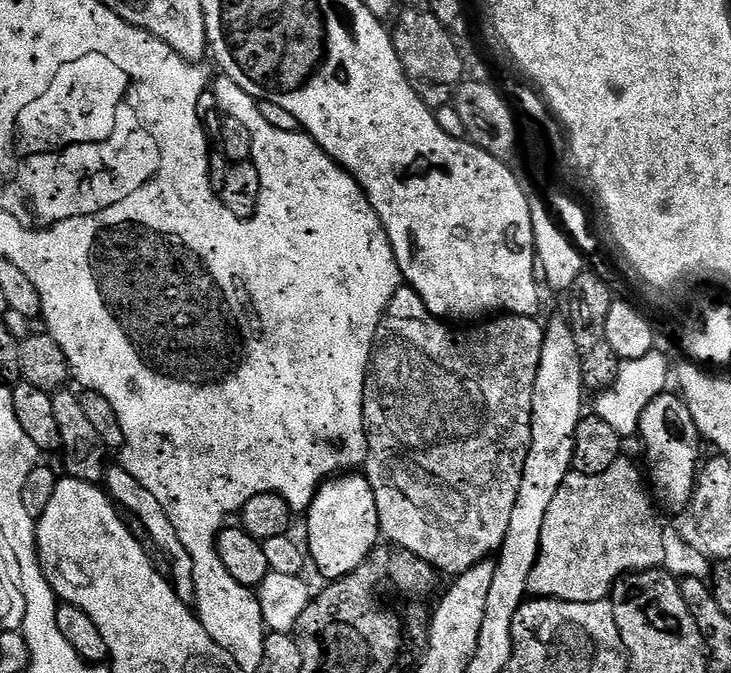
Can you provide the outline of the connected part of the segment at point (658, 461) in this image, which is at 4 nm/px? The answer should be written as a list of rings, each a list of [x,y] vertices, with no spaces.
[[[676,394],[654,398],[654,402],[650,402],[642,414],[638,436],[639,439],[644,439],[644,452],[648,455],[648,468],[652,471],[650,488],[655,499],[668,508],[687,509],[692,502],[692,490],[696,487],[698,465],[702,460],[702,437],[694,426],[694,418],[690,418],[690,410],[684,405],[683,399]]]

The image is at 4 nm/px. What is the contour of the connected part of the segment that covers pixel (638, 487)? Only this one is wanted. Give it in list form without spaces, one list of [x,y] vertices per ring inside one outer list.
[[[618,459],[614,466],[610,466],[610,470],[593,476],[583,476],[575,470],[569,472],[562,486],[558,486],[558,494],[554,494],[550,510],[546,510],[546,522],[542,522],[540,553],[534,562],[534,570],[530,570],[528,596],[575,604],[593,604],[609,599],[613,586],[624,576],[659,569],[666,558],[666,528],[665,525],[660,525],[655,507],[657,505],[645,481],[644,484],[640,481],[640,472],[632,460]]]

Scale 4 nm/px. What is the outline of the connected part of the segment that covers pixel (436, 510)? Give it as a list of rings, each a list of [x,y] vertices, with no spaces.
[[[401,286],[394,298],[390,298],[390,306],[380,319],[380,329],[372,344],[372,357],[368,359],[368,377],[364,383],[364,425],[368,431],[368,457],[364,459],[362,468],[374,490],[383,539],[397,548],[410,550],[441,573],[465,572],[499,553],[506,538],[506,530],[510,530],[510,514],[514,511],[514,502],[518,502],[518,486],[522,486],[522,470],[526,466],[526,454],[532,437],[534,382],[538,378],[545,329],[545,325],[540,322],[534,316],[500,314],[475,326],[465,327],[468,328],[465,332],[452,333],[448,329],[451,327],[440,317],[432,316],[430,310],[426,310],[422,298],[418,298],[415,290],[407,286]]]

